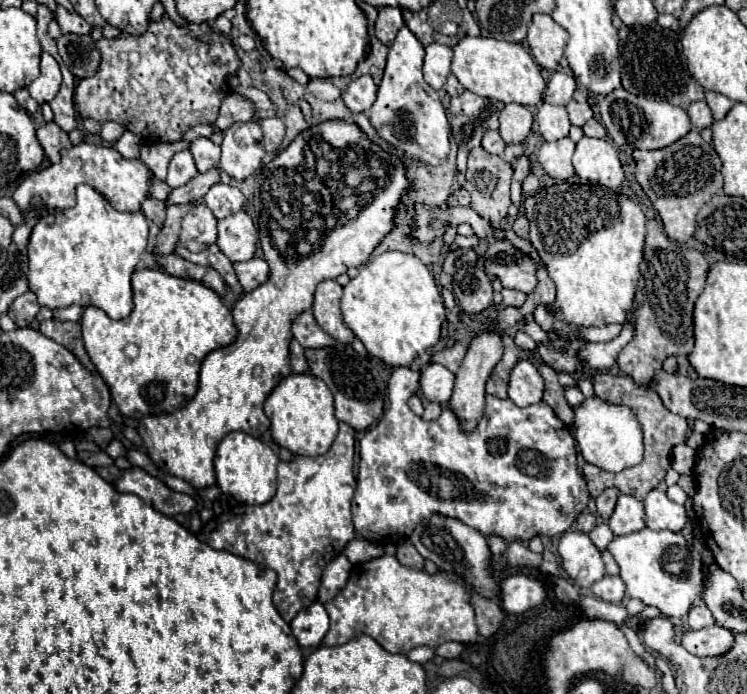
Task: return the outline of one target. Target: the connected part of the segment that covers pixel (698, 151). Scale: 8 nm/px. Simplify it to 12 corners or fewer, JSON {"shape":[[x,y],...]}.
{"shape":[[698,131],[634,149],[634,177],[666,235],[692,239],[722,191],[722,161]]}

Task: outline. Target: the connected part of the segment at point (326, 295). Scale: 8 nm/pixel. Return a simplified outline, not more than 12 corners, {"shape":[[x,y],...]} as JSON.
{"shape":[[336,281],[316,287],[316,323],[338,343],[350,345],[354,333],[342,321],[342,287]]}

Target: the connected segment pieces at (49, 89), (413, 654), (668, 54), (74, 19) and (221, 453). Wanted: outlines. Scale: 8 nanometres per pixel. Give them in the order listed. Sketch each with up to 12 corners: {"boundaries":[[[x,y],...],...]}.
{"boundaries":[[[42,53],[40,75],[28,85],[42,105],[56,97],[62,75],[56,59]],[[416,647],[408,653],[410,661],[426,663],[436,657],[434,647]],[[622,27],[622,87],[686,109],[704,89],[676,31]],[[58,7],[56,21],[62,33],[90,35],[78,13]],[[228,433],[214,467],[240,503],[268,503],[279,457],[260,439]]]}

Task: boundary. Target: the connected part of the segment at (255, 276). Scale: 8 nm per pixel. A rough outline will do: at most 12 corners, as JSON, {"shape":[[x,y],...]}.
{"shape":[[254,257],[236,263],[244,291],[268,281],[268,263]]}

